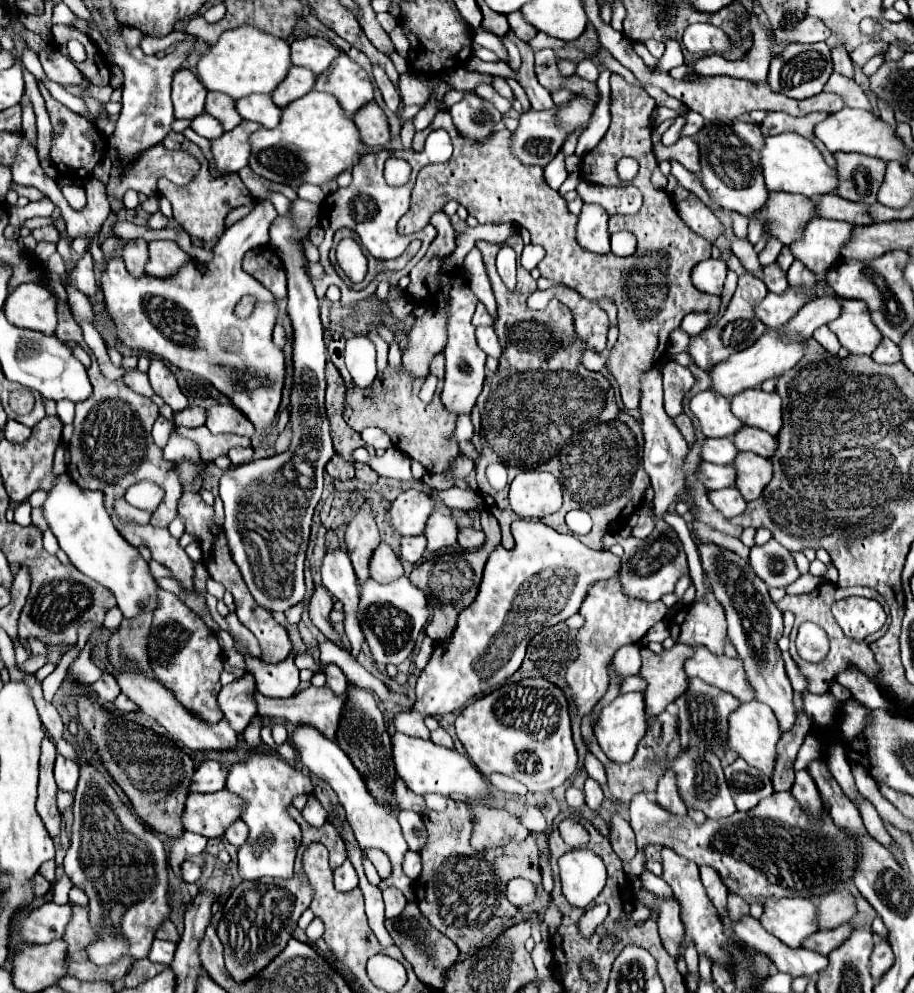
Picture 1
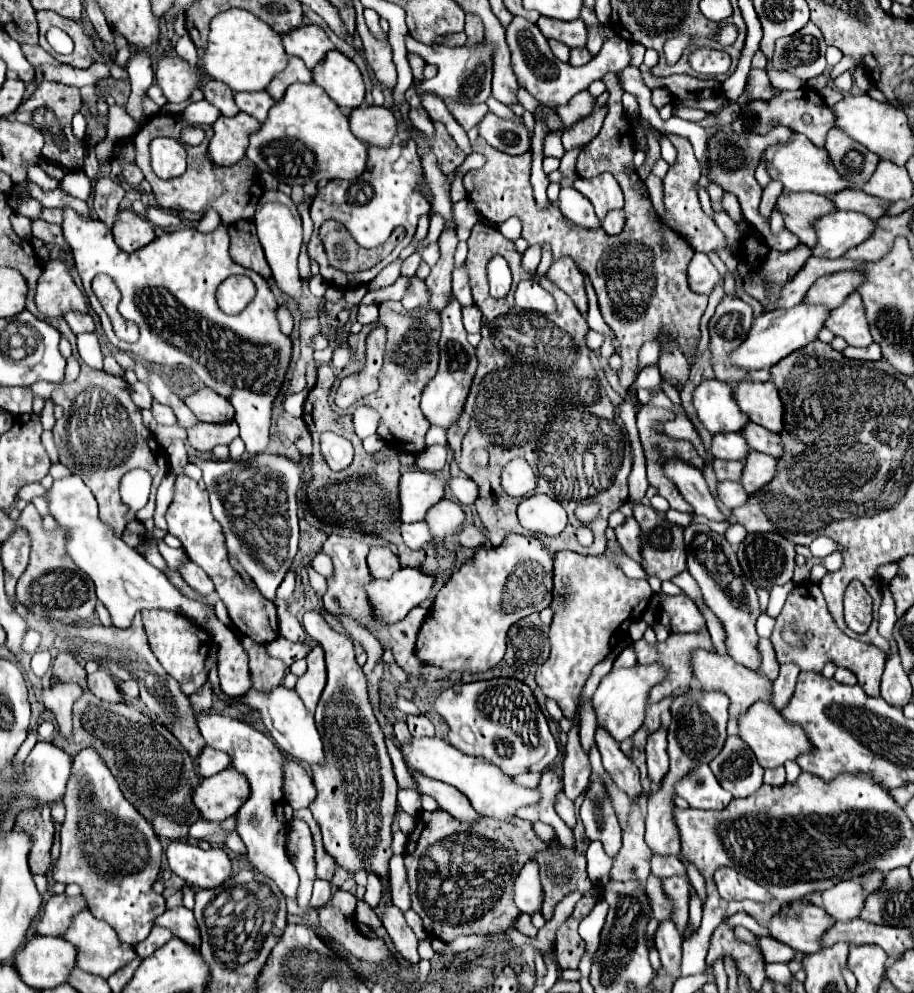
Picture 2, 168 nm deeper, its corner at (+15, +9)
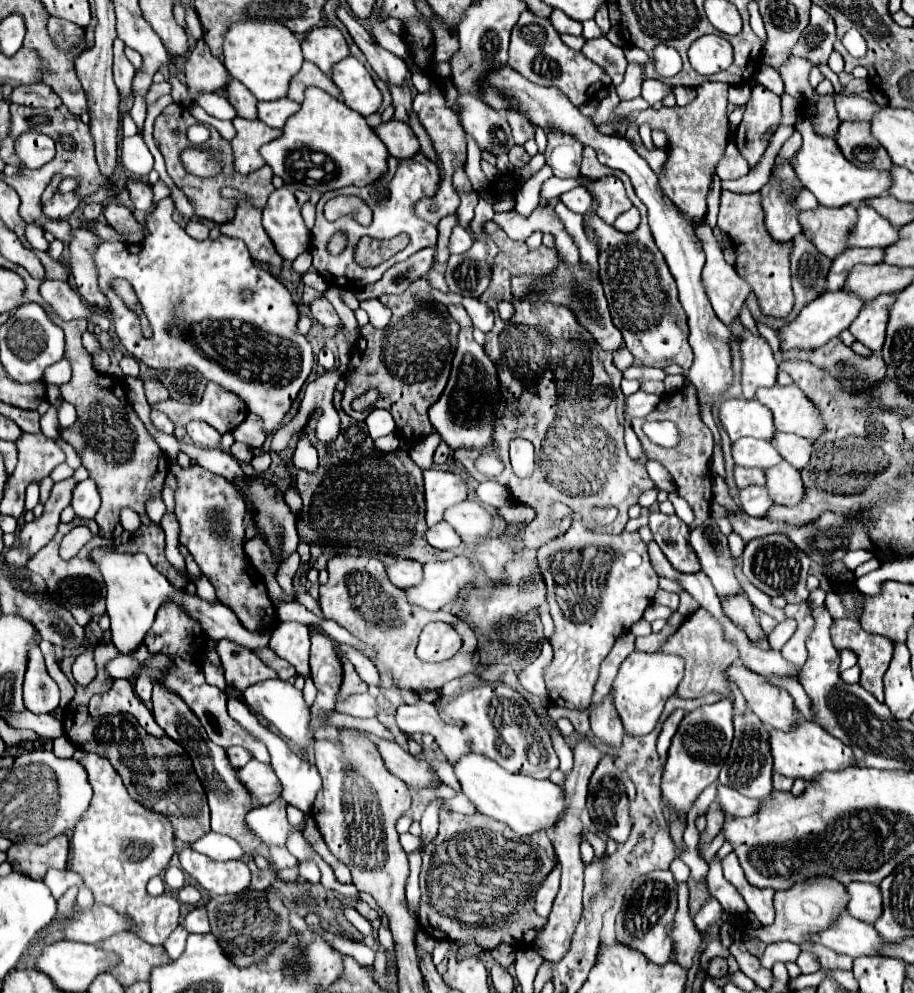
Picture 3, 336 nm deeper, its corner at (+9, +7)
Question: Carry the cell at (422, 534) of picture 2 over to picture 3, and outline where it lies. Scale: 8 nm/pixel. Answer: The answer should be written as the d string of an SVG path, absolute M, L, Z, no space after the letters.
M440 522L440 524L428 528L426 542L436 550L454 550L462 544L462 538L454 532L454 528L450 528L450 524Z

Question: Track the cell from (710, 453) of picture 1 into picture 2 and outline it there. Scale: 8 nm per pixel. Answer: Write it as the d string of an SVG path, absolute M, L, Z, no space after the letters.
M714 434L710 452L714 458L722 460L744 460L750 452L746 440L740 434Z

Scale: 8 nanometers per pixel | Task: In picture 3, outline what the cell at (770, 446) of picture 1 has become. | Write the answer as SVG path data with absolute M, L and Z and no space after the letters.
M778 432L772 440L774 448L782 454L782 458L786 462L790 462L794 468L806 468L806 464L810 462L810 454L812 454L812 440L794 436L794 434L784 434Z

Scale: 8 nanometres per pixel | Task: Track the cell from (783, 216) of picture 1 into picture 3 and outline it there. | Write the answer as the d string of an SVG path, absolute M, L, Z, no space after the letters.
M848 204L842 208L826 208L820 206L816 210L806 210L800 214L800 224L804 228L804 236L828 258L840 256L846 250L846 236L850 234L850 228L854 228L854 220L858 218L856 206Z

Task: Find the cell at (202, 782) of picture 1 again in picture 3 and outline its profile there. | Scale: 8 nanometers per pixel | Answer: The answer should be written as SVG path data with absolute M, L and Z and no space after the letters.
M232 746L232 748L228 748L226 752L228 752L230 764L232 764L234 768L242 768L246 762L252 760L250 752L246 752L246 748L242 748L242 746Z

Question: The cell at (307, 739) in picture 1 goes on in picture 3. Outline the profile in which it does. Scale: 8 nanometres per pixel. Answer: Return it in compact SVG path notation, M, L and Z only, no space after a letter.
M266 680L266 682L252 684L250 688L244 690L244 702L248 704L248 708L254 714L262 714L270 724L274 724L278 728L278 732L286 740L290 740L290 742L294 742L294 744L298 744L302 748L306 748L314 740L312 734L308 732L310 710L308 710L308 706L304 702L302 692L296 690L294 684L284 682L284 680Z

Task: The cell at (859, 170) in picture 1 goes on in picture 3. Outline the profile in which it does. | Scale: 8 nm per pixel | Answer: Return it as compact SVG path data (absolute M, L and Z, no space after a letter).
M842 122L836 134L836 142L842 148L844 156L862 168L878 168L890 170L892 160L888 152L874 140L870 132L870 122Z

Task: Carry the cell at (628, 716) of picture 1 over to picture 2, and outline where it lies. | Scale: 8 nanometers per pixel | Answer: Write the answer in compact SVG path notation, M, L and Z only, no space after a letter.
M634 666L634 668L620 668L612 670L608 676L602 678L598 690L592 696L592 708L596 714L596 722L600 728L608 730L608 734L622 742L630 738L644 722L644 708L648 704L648 692L654 684L658 684L664 678L664 670L660 666Z

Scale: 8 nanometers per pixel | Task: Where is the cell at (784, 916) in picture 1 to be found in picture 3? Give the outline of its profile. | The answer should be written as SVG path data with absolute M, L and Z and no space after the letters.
M844 912L828 930L814 934L812 940L852 958L878 956L886 946L886 940L876 932L872 924L854 920L854 916L850 916L848 912Z

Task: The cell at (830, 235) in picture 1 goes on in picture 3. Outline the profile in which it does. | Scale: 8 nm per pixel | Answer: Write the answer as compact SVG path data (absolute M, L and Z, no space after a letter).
M868 204L858 206L858 222L850 232L850 248L886 248L898 240L898 228L892 226L884 216L874 212Z

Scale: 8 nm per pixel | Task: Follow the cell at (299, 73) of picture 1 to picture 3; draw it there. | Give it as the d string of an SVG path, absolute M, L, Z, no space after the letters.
M304 62L302 70L292 78L290 82L290 90L288 90L288 98L294 102L302 102L304 100L304 90L308 86L318 86L322 90L326 90L328 94L332 94L334 98L342 100L342 94L338 90L338 86L332 82L332 78L328 74L324 74L318 66L314 66L312 62Z

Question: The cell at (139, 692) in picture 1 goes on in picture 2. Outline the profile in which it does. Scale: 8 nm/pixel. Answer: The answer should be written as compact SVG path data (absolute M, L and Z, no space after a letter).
M204 686L202 694L196 694L196 696L190 696L190 706L194 710L194 714L204 714L204 710L212 710L212 692L208 686Z

